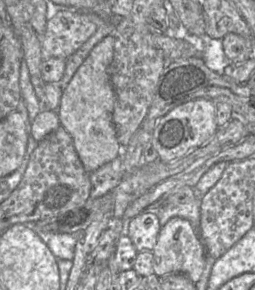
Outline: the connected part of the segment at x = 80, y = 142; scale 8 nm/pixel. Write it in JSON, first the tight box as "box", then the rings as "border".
{"box":[58,35,121,173],"border":[[[108,35],[98,42],[88,57],[80,65],[73,78],[63,90],[58,114],[61,125],[73,139],[76,152],[87,172],[92,173],[102,165],[112,161],[121,154],[121,144],[118,141],[113,122],[115,92],[110,78],[110,65],[114,56],[114,37]]]}

